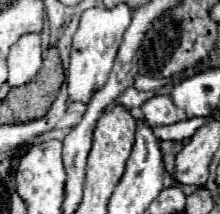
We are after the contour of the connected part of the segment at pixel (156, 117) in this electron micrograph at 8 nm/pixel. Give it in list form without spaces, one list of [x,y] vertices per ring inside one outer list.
[[[157,95],[153,99],[149,99],[143,107],[141,107],[145,121],[149,121],[151,127],[163,127],[163,125],[173,125],[179,121],[179,111],[173,105],[171,97],[167,95]]]

